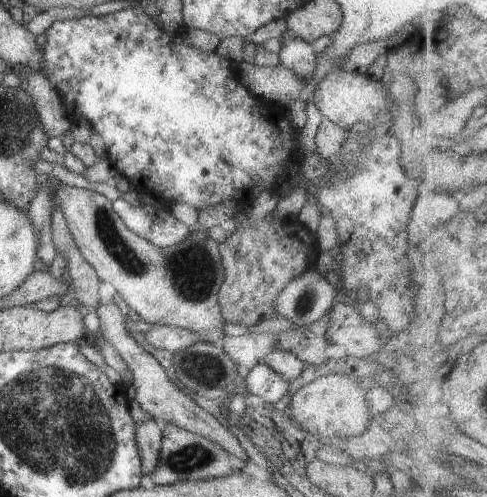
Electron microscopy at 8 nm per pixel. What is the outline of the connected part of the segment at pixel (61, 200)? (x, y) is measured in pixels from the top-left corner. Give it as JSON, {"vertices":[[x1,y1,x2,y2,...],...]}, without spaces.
{"vertices":[[53,177,49,178,49,184,55,190,56,205,62,206,64,218,70,224,72,236,78,242,78,248,80,248,86,262,96,270,100,280,110,283,116,289,116,293,122,297,122,300,132,311,140,316,142,321,194,331,203,342,210,344,221,340,225,334,224,326,222,326,223,316,219,303,219,290,225,279,225,268,219,251,219,243,211,239,206,231,214,225,227,225,230,218,233,218,236,212,240,211,238,203,224,201,202,209,199,211,197,221,199,229,191,231,190,237,168,248,158,248,134,234,130,228,126,228,122,218,119,218,113,210,113,203,102,194,86,190,86,188,68,186,68,184,63,184]]}

